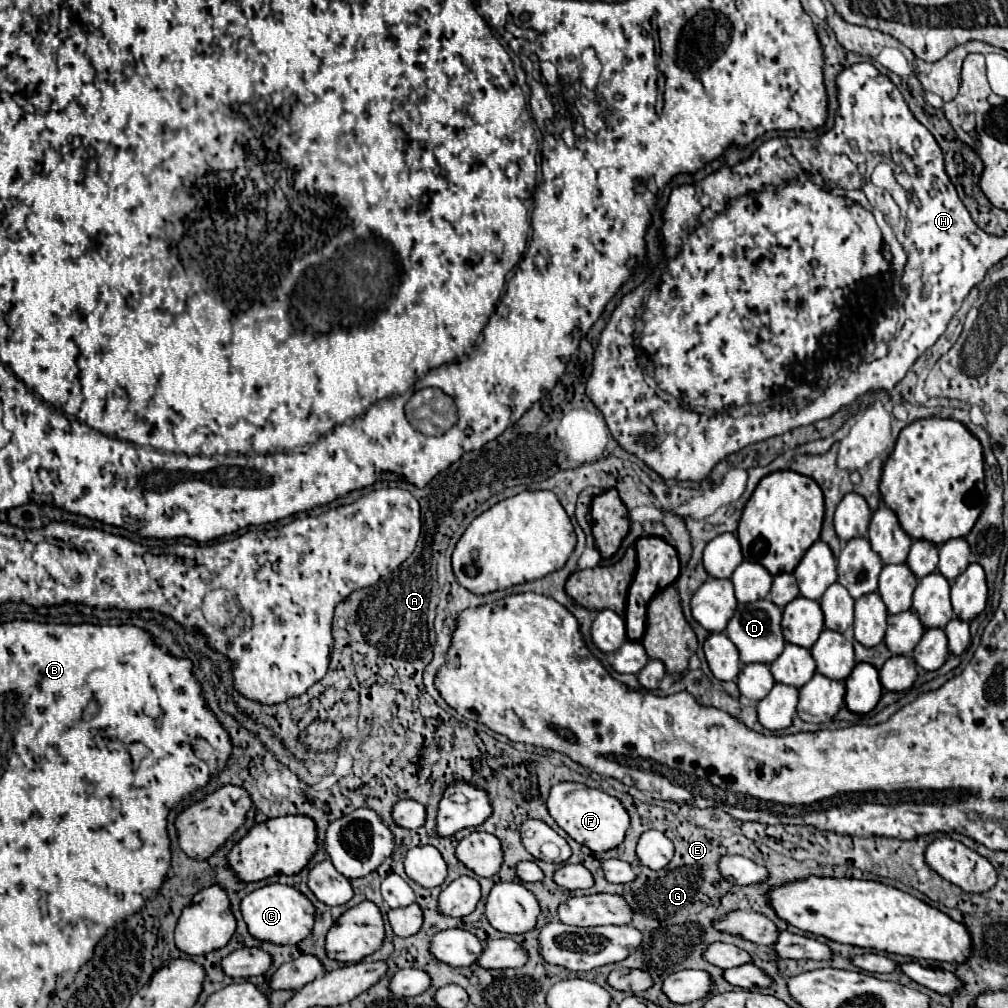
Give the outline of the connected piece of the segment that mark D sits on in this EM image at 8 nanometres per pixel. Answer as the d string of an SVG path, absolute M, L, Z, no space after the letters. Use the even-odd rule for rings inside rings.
M770 599L738 605L734 617L728 621L726 631L728 631L730 641L738 647L742 663L746 665L748 663L772 663L782 653L786 639L782 637L780 621L782 621L782 609L774 605Z

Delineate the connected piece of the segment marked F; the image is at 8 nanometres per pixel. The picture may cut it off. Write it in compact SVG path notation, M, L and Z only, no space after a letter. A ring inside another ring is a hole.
M558 783L552 787L548 797L548 811L552 819L558 819L558 825L580 845L586 845L592 851L608 851L618 847L624 841L626 829L630 827L630 817L622 803L600 789L590 789L584 783Z

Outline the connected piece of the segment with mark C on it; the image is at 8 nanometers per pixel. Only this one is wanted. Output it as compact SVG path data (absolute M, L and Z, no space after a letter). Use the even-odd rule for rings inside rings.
M280 883L264 885L248 893L242 899L240 909L252 937L260 941L272 941L278 945L296 945L298 941L302 941L312 931L316 915L316 909L306 895L302 895L298 889L290 885L280 885Z

